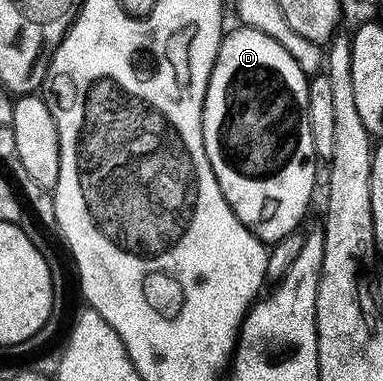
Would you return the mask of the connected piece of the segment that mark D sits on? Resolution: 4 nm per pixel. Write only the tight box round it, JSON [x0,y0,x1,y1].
[203,27,319,247]

